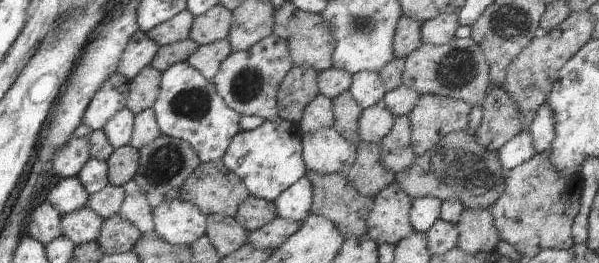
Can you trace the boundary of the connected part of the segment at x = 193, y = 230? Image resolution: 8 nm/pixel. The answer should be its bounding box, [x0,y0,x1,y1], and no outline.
[153,198,207,246]

